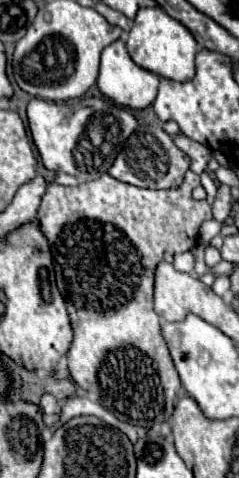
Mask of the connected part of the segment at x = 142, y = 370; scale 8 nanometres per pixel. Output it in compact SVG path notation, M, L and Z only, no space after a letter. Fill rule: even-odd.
M188 171L184 183L172 189L142 189L104 173L96 181L74 187L50 183L38 209L40 229L48 239L54 259L56 285L66 301L74 331L74 341L68 351L70 375L76 385L96 397L96 401L114 417L146 429L162 425L172 417L174 403L182 391L178 373L160 333L160 317L152 309L152 293L154 271L156 265L164 261L164 255L190 251L198 241L200 225L206 219L212 219L208 201L192 199L196 187L200 187L200 177L194 171Z

